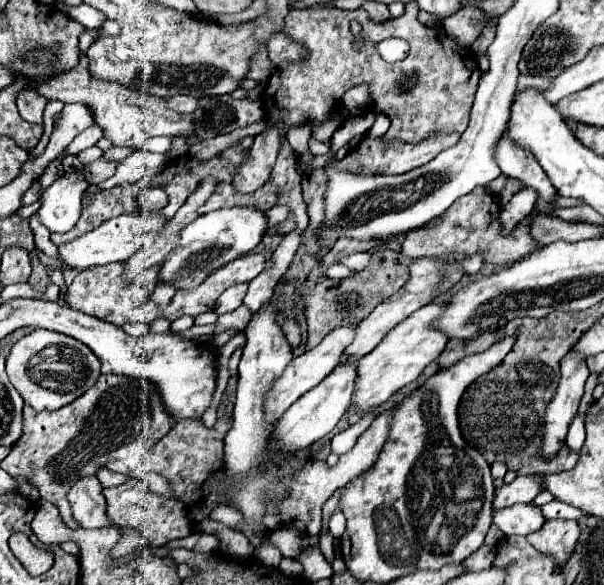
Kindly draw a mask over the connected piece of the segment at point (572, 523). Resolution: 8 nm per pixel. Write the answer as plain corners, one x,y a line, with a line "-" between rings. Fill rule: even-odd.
546,520
542,530
528,534
526,540
542,554
552,556
558,566
564,566
574,552
580,528
576,520

